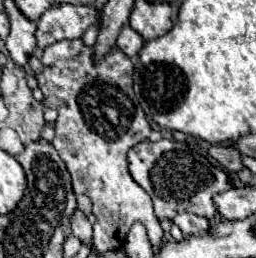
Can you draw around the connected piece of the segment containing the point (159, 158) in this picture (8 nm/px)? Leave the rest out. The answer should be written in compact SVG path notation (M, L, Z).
M163 138L159 142L151 142L151 140L139 142L129 150L127 162L129 162L131 178L153 198L155 216L159 220L173 220L175 214L183 210L181 204L183 190L185 190L185 212L213 220L217 216L213 196L217 192L233 188L223 168L219 168L215 162L211 162L201 154L193 154L193 150L187 144L169 138Z

